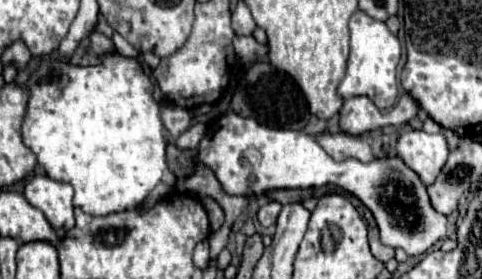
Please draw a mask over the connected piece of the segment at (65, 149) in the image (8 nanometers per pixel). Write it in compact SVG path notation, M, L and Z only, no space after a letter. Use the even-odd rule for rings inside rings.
M105 54L99 66L71 66L61 58L41 58L29 78L29 106L23 122L23 142L37 156L47 176L67 182L75 190L73 204L91 216L135 210L161 182L165 164L165 126L159 104L151 96L151 80L143 74L139 60L121 54Z

